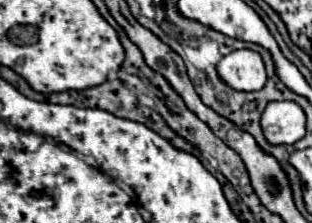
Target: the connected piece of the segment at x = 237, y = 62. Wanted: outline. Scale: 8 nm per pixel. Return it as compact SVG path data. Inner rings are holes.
M232 51L216 65L220 79L236 91L258 91L266 83L266 69L256 51Z

